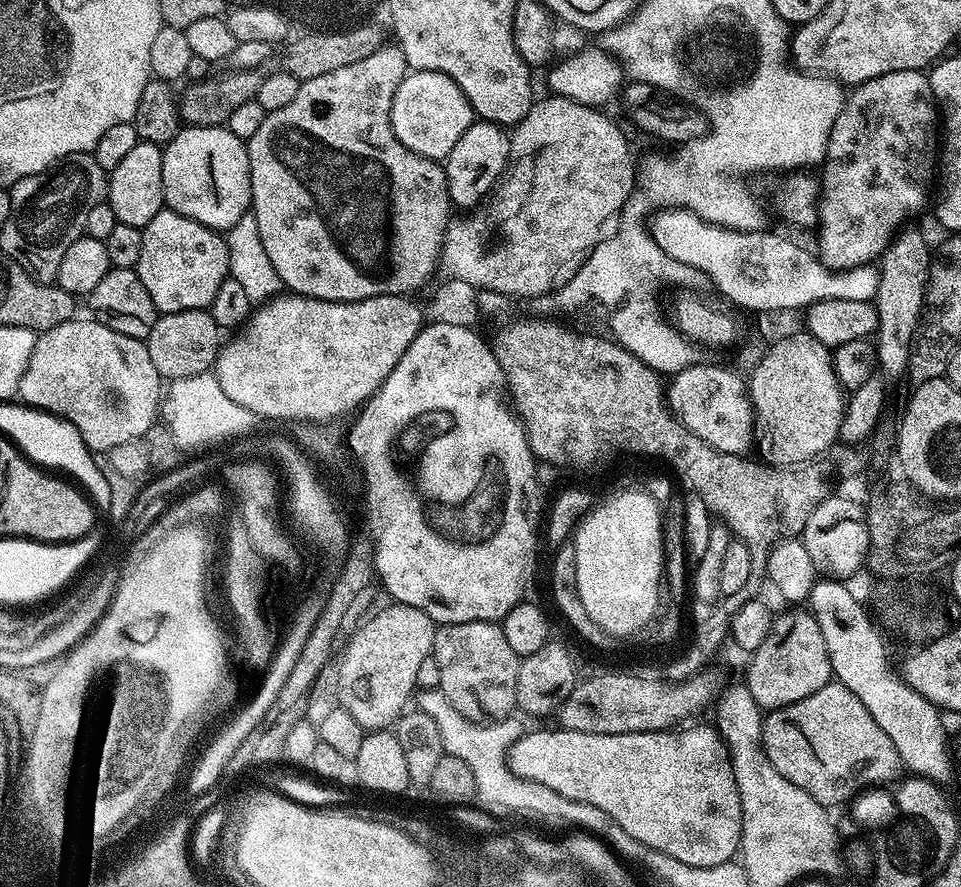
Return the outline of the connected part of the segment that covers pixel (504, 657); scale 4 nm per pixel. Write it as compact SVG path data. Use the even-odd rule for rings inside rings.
M479 620L437 627L432 650L440 671L439 691L450 698L450 706L454 706L458 714L485 726L507 721L513 715L521 657L516 656L510 642L506 642L499 623Z

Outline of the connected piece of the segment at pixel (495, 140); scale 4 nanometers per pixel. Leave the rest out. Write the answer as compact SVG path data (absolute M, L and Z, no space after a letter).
M481 119L471 124L466 134L458 138L454 150L450 150L448 159L443 161L444 173L448 179L449 201L453 205L458 204L462 210L470 210L479 205L503 177L508 166L511 145L509 133L501 125Z

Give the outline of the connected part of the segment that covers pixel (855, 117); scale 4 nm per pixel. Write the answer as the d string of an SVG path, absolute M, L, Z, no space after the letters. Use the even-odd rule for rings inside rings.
M898 70L890 74L882 74L878 78L870 78L865 84L857 84L847 93L842 114L834 122L828 139L828 149L824 155L822 171L819 173L820 198L818 201L818 229L820 228L820 250L818 257L825 267L833 270L861 267L871 264L883 257L884 251L892 243L894 237L905 227L911 216L916 216L924 208L928 196L924 191L928 188L928 175L932 167L938 164L938 105L932 95L932 87L923 71Z

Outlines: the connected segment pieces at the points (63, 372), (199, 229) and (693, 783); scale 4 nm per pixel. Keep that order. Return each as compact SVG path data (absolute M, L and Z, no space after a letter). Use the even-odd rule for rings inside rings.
M80 319L67 320L62 322L62 326L54 326L50 330L37 335L36 345L30 354L29 364L20 378L18 396L29 408L37 408L44 412L49 412L50 415L58 416L72 423L81 434L83 442L92 452L109 452L112 447L122 446L124 442L144 438L152 426L157 423L158 413L162 408L162 377L158 374L158 370L154 370L154 361L150 359L150 350L145 341L135 340L126 334L118 334L118 330L110 330L110 326L102 326L94 319Z
M165 206L142 229L142 254L135 266L157 313L211 309L218 286L229 279L228 241L213 229Z
M704 724L698 725L697 728L688 727L692 726L666 732L631 732L630 734L586 734L567 730L551 732L548 728L542 729L541 732L528 730L510 750L510 767L524 780L534 780L544 786L550 786L552 790L558 790L558 794L566 798L581 800L590 806L598 806L598 810L606 810L606 814L610 814L610 818L614 818L614 822L618 822L618 826L622 826L622 830L626 830L630 838L642 842L653 852L665 852L670 858L678 858L678 862L686 862L690 866L702 866L703 868L718 866L729 863L737 855L740 846L740 831L742 830L740 795L738 786L734 782L734 770L732 759L728 757L728 745L724 743L719 731L712 726L707 728Z

